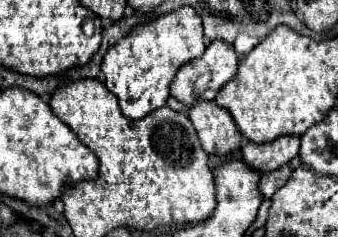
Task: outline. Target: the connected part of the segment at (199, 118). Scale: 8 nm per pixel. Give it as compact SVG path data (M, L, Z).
M215 101L199 103L189 109L189 119L199 135L201 147L209 155L229 155L241 149L241 133L231 115Z

